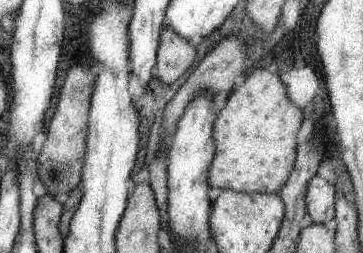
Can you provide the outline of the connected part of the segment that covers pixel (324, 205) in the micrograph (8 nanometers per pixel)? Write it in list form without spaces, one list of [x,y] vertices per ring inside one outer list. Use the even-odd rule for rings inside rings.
[[[315,176],[310,181],[305,203],[308,215],[314,224],[323,225],[334,221],[337,197],[334,187],[322,177]]]

